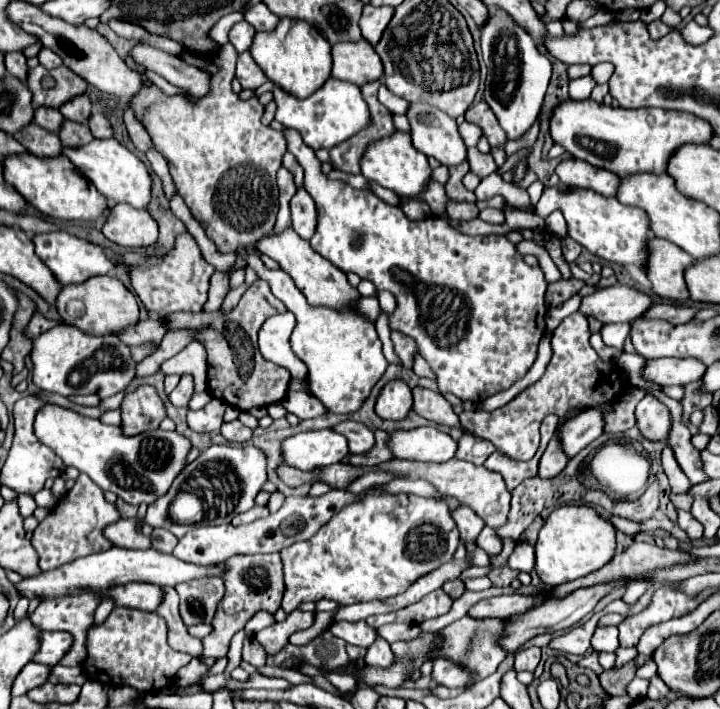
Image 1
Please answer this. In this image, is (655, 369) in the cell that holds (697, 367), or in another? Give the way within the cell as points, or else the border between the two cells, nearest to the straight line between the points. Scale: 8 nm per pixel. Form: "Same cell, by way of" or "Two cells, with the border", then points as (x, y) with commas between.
Same cell, by way of (676, 372)

